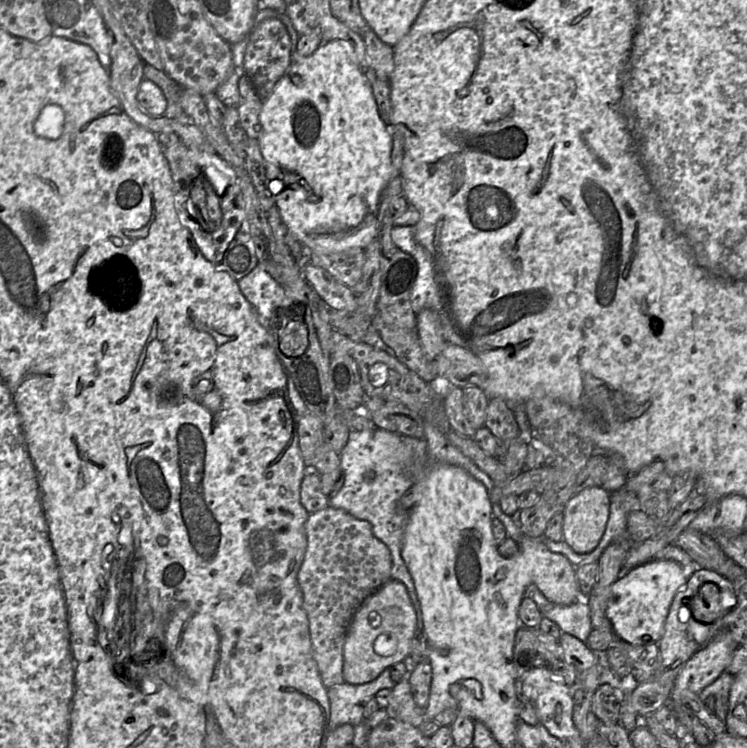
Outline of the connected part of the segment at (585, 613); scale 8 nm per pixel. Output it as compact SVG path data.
M535 585L527 588L526 596L536 603L543 617L556 623L562 632L586 643L593 629L586 600L580 599L571 605L559 605L549 601Z

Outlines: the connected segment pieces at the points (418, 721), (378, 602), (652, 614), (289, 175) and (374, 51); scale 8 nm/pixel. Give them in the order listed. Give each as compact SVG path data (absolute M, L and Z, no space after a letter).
M406 671L403 679L391 689L390 702L385 709L389 718L419 727L424 722L424 709L419 707L412 697L410 674Z
M389 579L368 595L354 612L343 648L343 679L349 684L365 684L385 669L409 656L417 630L417 616L406 586Z
M653 559L623 572L612 585L606 611L614 636L634 646L657 644L663 636L673 598L688 577L678 563L665 559Z
M333 40L327 43L322 43L318 49L307 57L298 56L295 52L293 55L293 61L290 65L288 71L285 75L279 80L276 87L274 88L273 92L270 96L264 99L264 103L262 105L262 110L260 113L260 137L259 137L259 145L262 156L264 160L268 163L276 167L281 172L281 180L285 184L286 188L276 196L276 207L279 210L280 216L288 227L291 234L303 245L303 247L308 251L308 253L337 253L346 251L352 248L360 248L366 250L367 247L379 237L379 222L378 222L378 205L380 203L381 195L389 181L391 180L391 151L392 151L392 137L391 137L391 129L382 121L379 116L376 102L374 100L371 86L363 74L362 70L360 69L359 62L357 56L355 54L353 46L345 41L345 40Z
M370 27L361 36L365 41L368 65L378 79L390 82L395 69L394 47L384 43Z

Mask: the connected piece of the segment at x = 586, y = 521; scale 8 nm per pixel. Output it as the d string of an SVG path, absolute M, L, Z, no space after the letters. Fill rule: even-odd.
M591 487L575 493L564 509L563 541L575 552L593 551L605 532L610 512L610 492Z

